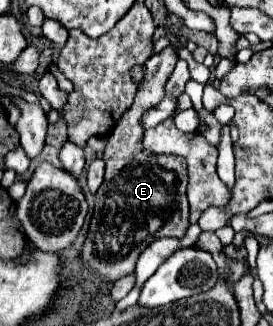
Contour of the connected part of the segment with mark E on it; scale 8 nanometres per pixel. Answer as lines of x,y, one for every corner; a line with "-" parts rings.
172,47
150,57
144,65
144,81
140,83
138,95
132,109
124,115
124,121
114,129
104,149
106,177
94,199
94,213
90,231
82,247
84,265
106,281
114,283
128,271
134,271
138,255
156,239
186,235
188,221
188,199
186,199
186,159
180,155
156,155
144,149
140,127
142,115
158,105
164,97
164,85
174,71
178,57

